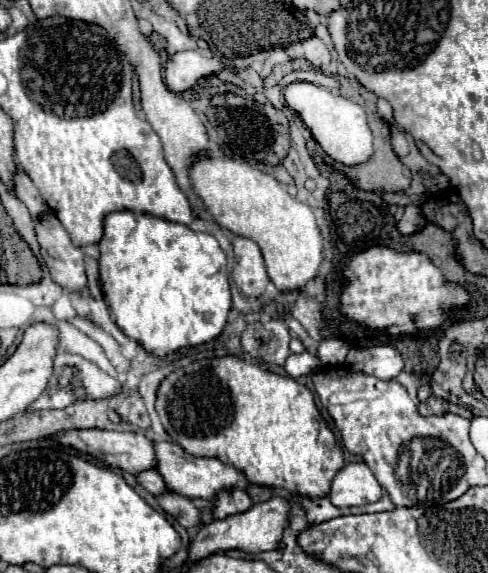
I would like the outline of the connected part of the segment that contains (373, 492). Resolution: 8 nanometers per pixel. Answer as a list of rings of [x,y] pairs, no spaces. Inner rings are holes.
[[[366,462],[346,464],[332,482],[330,502],[338,508],[364,506],[382,498],[382,486]]]

